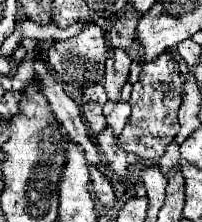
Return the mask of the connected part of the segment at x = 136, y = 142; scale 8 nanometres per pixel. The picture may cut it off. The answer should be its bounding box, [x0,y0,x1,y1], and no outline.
[119,52,183,160]

